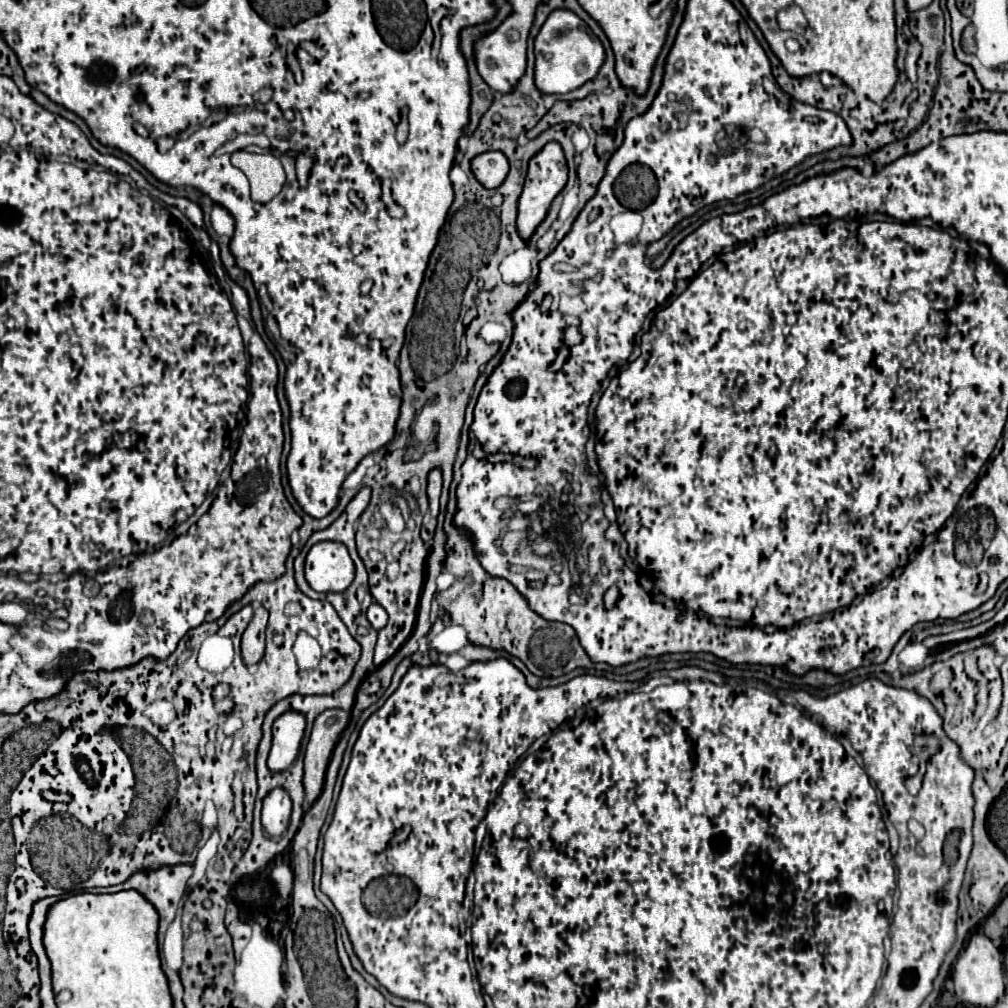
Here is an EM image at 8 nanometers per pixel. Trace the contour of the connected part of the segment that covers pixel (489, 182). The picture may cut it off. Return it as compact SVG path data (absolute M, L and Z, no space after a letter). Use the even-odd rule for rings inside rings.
M490 150L490 152L482 152L480 156L474 156L470 168L482 186L496 188L504 182L508 174L508 160L502 152Z

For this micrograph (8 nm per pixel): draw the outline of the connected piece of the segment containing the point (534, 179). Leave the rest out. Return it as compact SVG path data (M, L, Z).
M548 142L538 154L534 154L528 162L528 174L524 180L524 188L520 194L520 212L518 212L518 232L522 238L530 238L536 226L544 220L546 210L554 196L564 188L568 178L568 168L566 168L566 158L558 142Z

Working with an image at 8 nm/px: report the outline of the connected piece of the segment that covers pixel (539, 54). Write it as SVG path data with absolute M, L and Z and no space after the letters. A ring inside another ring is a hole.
M560 8L560 12L552 12L552 16L548 16L548 20L542 24L534 40L534 54L534 80L536 88L540 88L544 94L564 94L576 90L586 80L592 80L604 62L604 48L600 40L592 36L590 28L574 12L564 8ZM580 64L586 68L584 72L578 70Z

